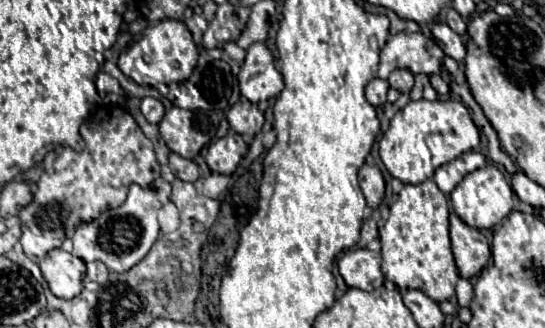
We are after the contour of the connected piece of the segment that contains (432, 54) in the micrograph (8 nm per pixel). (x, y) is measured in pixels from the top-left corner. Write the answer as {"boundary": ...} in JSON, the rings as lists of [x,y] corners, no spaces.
{"boundary":[[[396,33],[380,53],[378,77],[386,79],[394,69],[408,69],[414,75],[444,75],[444,51],[422,33]]]}

